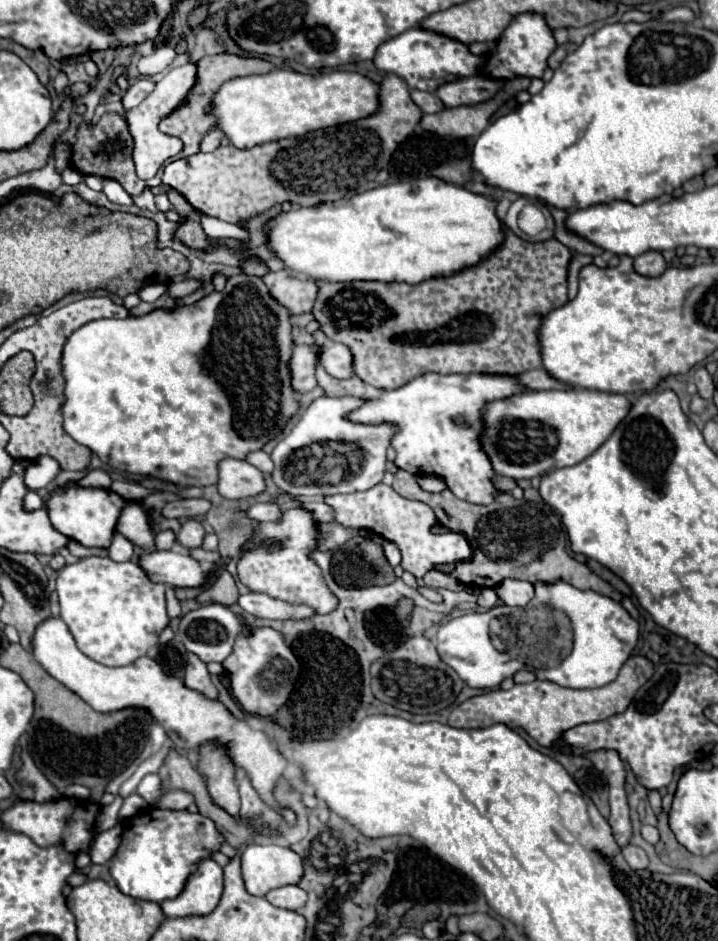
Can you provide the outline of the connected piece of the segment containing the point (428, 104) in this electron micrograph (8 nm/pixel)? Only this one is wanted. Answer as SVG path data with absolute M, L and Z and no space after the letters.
M411 90L409 92L411 94L411 100L421 108L421 112L439 112L439 110L443 110L445 106L441 104L441 100L435 96L435 94L431 94L431 92L421 92L421 90Z

